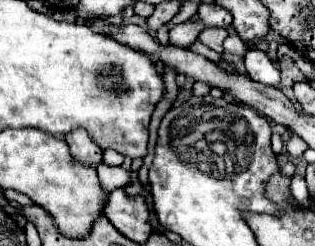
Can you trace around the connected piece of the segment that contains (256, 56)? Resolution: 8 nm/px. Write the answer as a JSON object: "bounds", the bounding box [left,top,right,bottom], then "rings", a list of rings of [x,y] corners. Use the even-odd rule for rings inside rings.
{"bounds":[245,48,279,88],"rings":[[[257,48],[247,50],[247,54],[245,54],[245,68],[247,68],[249,78],[253,78],[253,80],[257,80],[261,84],[277,88],[277,84],[279,84],[279,70],[275,68],[275,64],[271,62],[271,58],[265,52],[261,52]]]}

